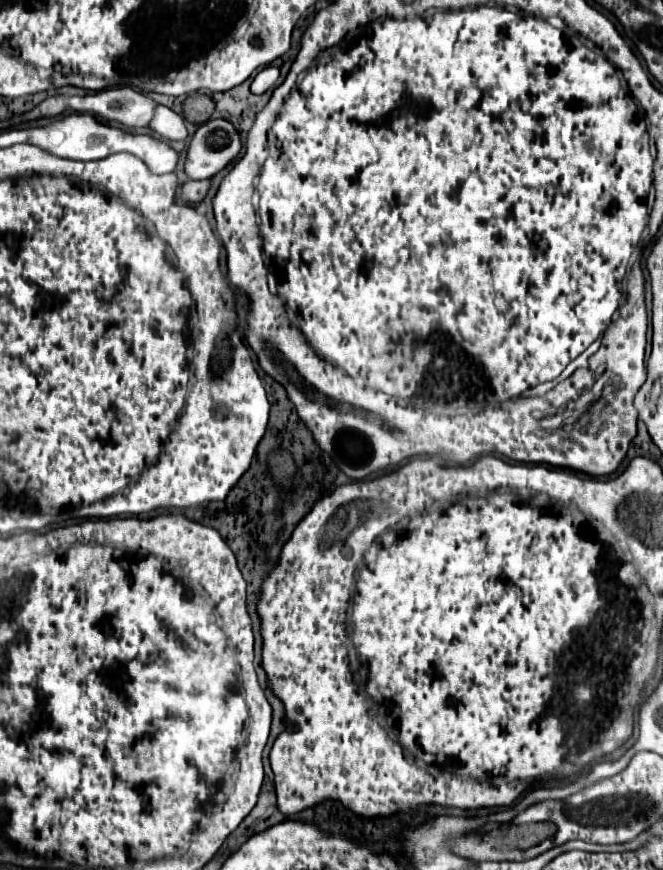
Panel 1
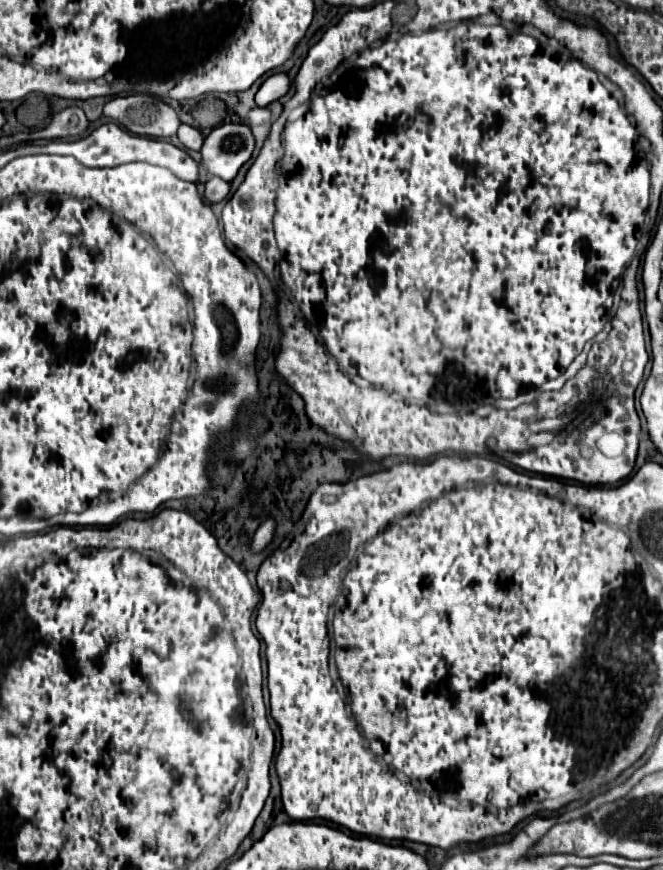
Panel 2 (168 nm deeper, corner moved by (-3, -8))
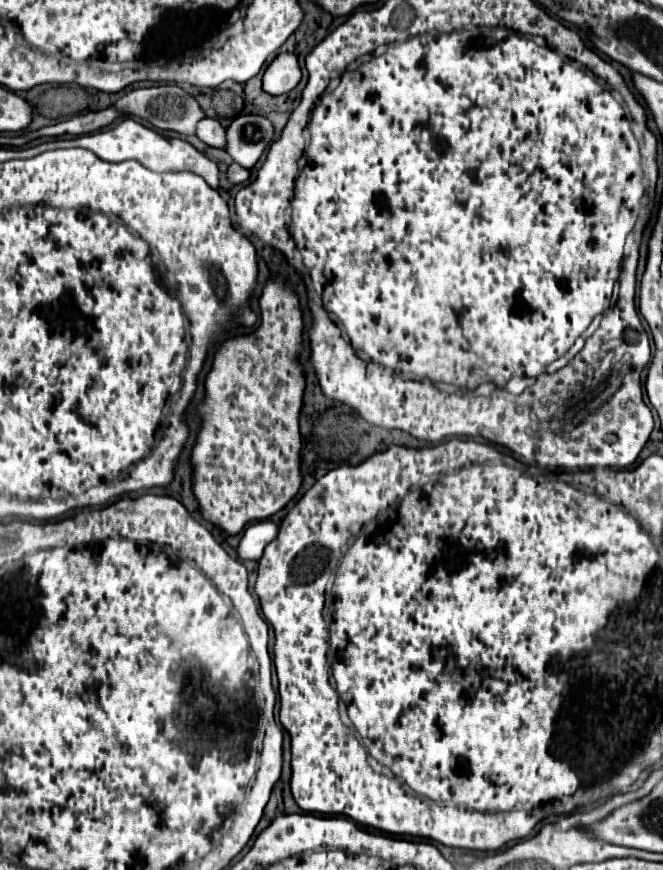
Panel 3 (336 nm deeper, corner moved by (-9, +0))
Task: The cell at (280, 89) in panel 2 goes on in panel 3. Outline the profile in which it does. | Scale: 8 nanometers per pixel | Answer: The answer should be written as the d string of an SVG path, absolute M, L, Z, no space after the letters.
M279 53L263 75L263 91L269 95L289 93L301 81L301 69L293 53Z

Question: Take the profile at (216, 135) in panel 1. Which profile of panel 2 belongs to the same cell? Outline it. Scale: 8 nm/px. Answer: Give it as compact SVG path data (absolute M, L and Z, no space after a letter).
M221 125L211 131L205 139L201 155L203 165L211 175L217 175L225 181L233 181L239 169L251 159L255 149L253 133L247 125Z

